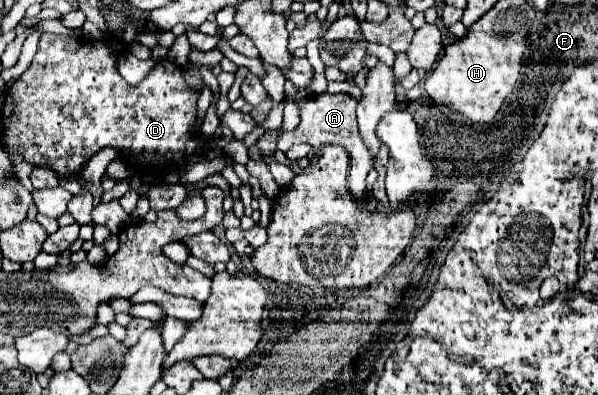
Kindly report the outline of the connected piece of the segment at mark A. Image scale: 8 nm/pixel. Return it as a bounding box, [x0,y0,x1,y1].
[278,93,374,201]

